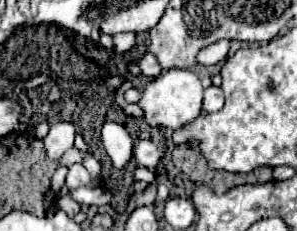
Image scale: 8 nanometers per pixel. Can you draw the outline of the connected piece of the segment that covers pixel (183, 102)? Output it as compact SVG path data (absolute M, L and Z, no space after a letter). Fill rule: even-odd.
M171 68L171 70L163 70L163 74L159 74L157 78L149 82L149 86L143 90L139 104L145 112L145 120L151 126L165 126L175 130L175 128L181 128L185 122L191 122L199 116L201 100L203 100L201 80L191 70Z

